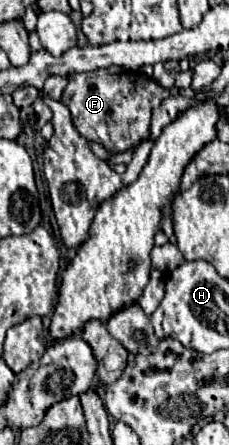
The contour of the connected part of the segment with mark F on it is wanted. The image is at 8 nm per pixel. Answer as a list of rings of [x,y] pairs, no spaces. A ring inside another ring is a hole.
[[[93,70],[85,74],[71,74],[67,78],[69,84],[63,90],[61,102],[65,102],[71,110],[75,128],[87,140],[101,142],[111,154],[135,148],[149,134],[153,106],[157,106],[161,98],[169,96],[169,90],[159,86],[153,78],[147,78],[143,72],[135,72],[135,76],[131,72],[121,72],[119,76],[113,76],[107,70]],[[99,126],[107,128],[105,134],[97,132]]]

